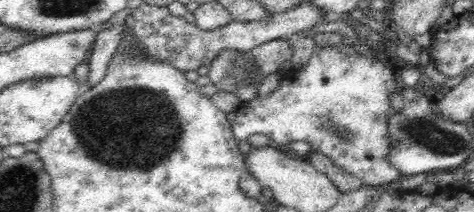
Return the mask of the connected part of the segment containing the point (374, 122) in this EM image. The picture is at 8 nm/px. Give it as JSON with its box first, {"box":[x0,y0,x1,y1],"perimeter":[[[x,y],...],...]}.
{"box":[230,44,401,187],"perimeter":[[[344,44],[337,47],[318,48],[305,67],[299,67],[296,75],[287,75],[283,85],[267,97],[255,97],[242,102],[236,108],[236,116],[230,121],[235,140],[247,140],[250,135],[263,133],[278,145],[291,141],[309,141],[312,151],[326,155],[339,167],[362,180],[365,187],[386,185],[401,176],[401,172],[389,164],[389,138],[387,117],[393,113],[389,95],[395,89],[394,72],[380,60],[359,57],[354,47]]]}

